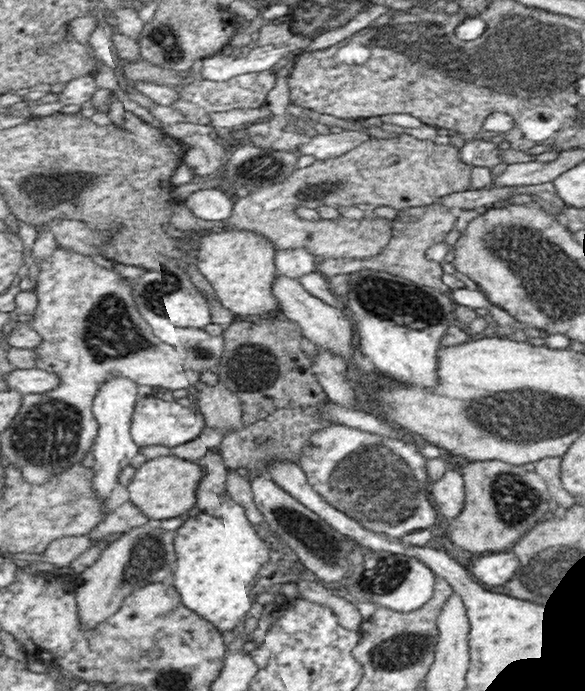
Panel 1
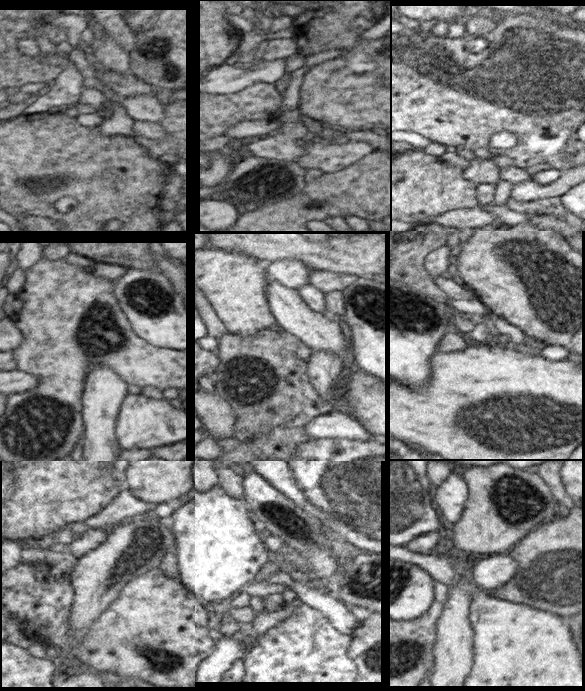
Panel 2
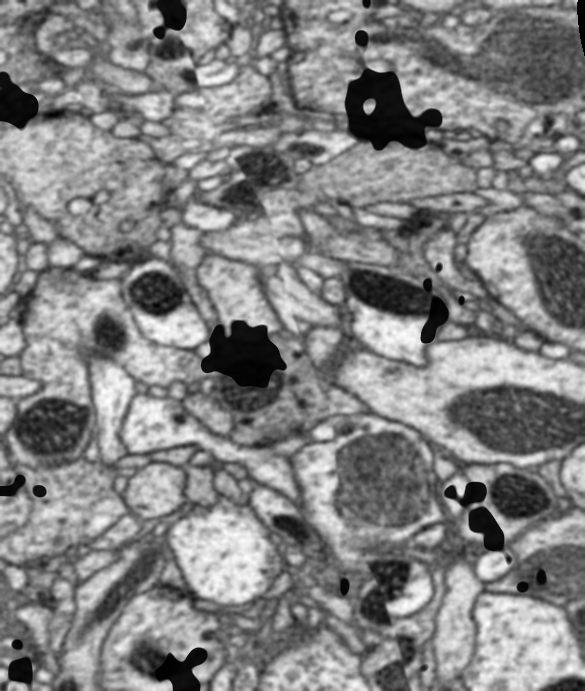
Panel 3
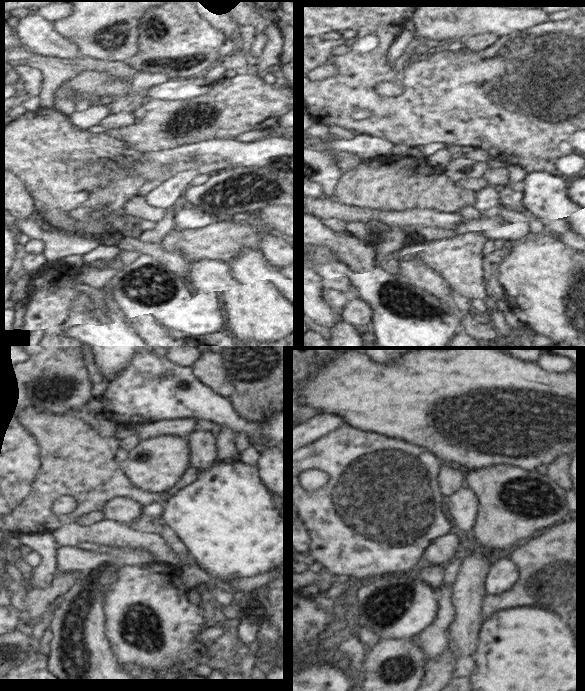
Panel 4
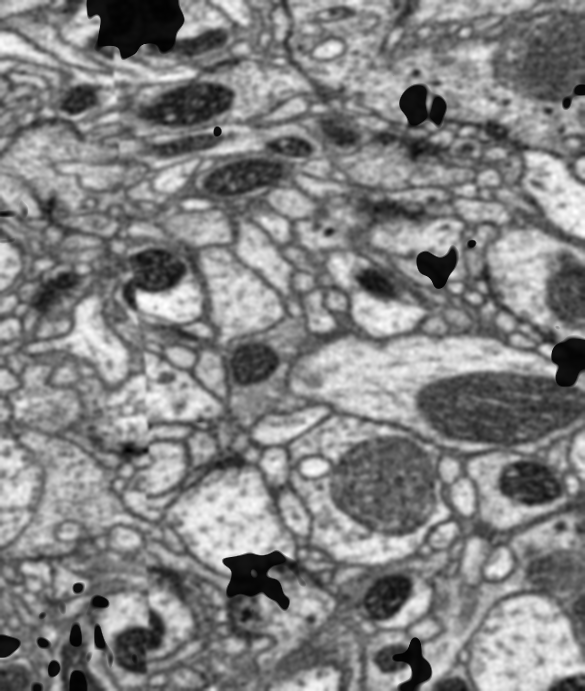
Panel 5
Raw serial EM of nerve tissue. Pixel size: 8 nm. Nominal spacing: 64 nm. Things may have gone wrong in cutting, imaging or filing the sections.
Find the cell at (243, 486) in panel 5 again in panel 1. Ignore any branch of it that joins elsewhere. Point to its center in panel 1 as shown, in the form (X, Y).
(221, 574)

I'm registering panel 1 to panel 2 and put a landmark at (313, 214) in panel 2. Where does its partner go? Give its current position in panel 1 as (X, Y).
(306, 203)

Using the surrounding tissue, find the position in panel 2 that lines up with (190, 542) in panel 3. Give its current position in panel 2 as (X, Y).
(193, 530)

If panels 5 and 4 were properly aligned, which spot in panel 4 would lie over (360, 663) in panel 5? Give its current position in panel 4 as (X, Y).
(362, 676)

